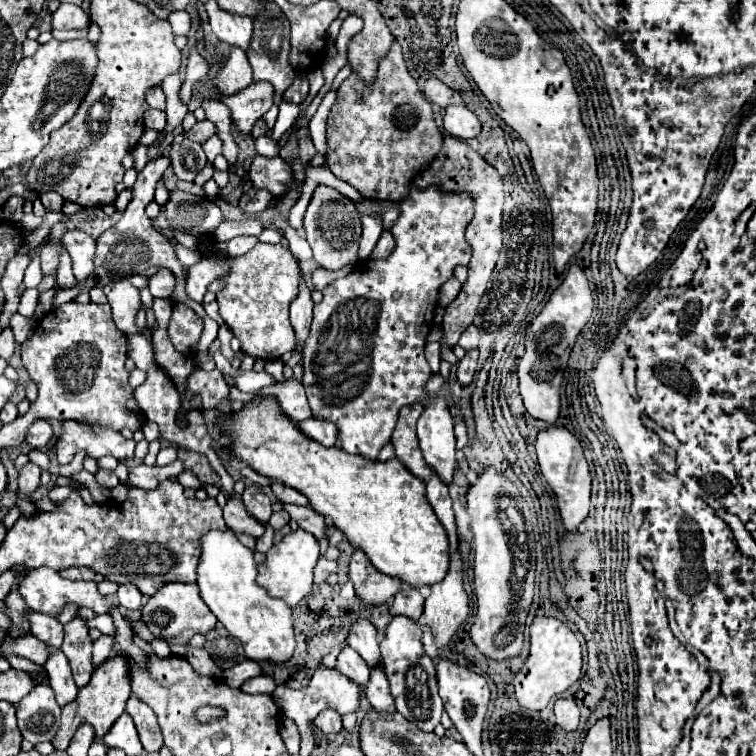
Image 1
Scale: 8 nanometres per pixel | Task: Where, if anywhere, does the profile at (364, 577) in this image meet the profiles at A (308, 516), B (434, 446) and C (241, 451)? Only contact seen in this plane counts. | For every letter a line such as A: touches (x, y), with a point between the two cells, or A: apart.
A: apart
B: apart
C: touches (375, 566)

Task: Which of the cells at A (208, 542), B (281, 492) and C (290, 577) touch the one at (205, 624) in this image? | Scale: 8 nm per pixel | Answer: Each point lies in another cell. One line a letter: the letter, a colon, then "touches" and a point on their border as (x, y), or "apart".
A: touches (205, 603)
B: apart
C: apart

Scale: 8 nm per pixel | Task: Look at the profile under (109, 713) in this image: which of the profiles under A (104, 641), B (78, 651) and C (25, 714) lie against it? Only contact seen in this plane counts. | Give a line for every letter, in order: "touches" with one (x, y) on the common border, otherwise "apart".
A: touches (102, 662)
B: touches (89, 679)
C: touches (58, 724)

